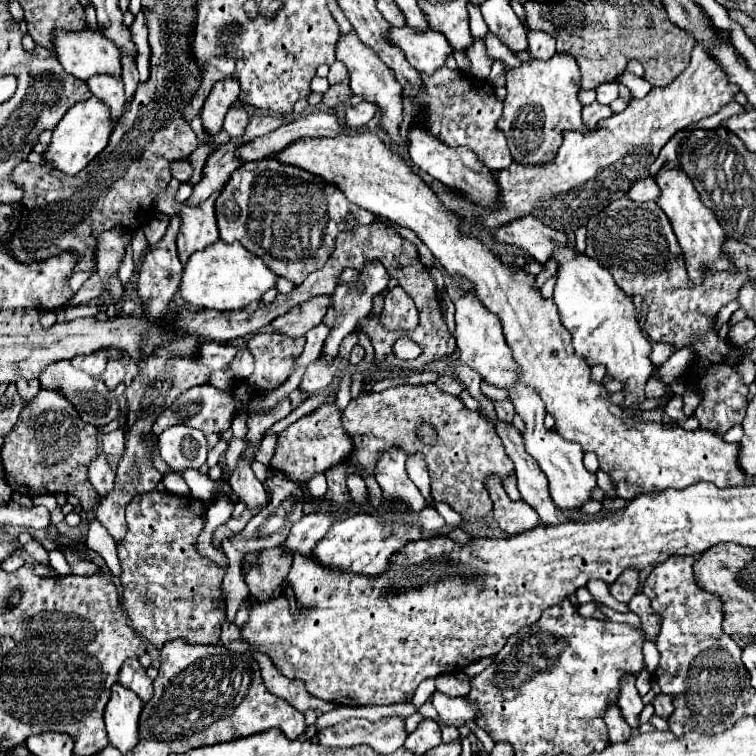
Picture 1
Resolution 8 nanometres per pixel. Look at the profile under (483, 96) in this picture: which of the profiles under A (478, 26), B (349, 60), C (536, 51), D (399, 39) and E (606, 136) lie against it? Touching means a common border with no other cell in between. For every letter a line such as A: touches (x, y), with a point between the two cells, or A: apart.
A: apart
B: touches (402, 116)
C: apart
D: touches (433, 72)
E: touches (504, 169)

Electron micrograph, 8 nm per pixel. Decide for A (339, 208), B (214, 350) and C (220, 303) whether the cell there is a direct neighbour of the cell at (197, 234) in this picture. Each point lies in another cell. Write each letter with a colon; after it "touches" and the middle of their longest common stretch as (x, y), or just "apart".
A: touches (216, 216)
B: apart
C: touches (199, 249)

